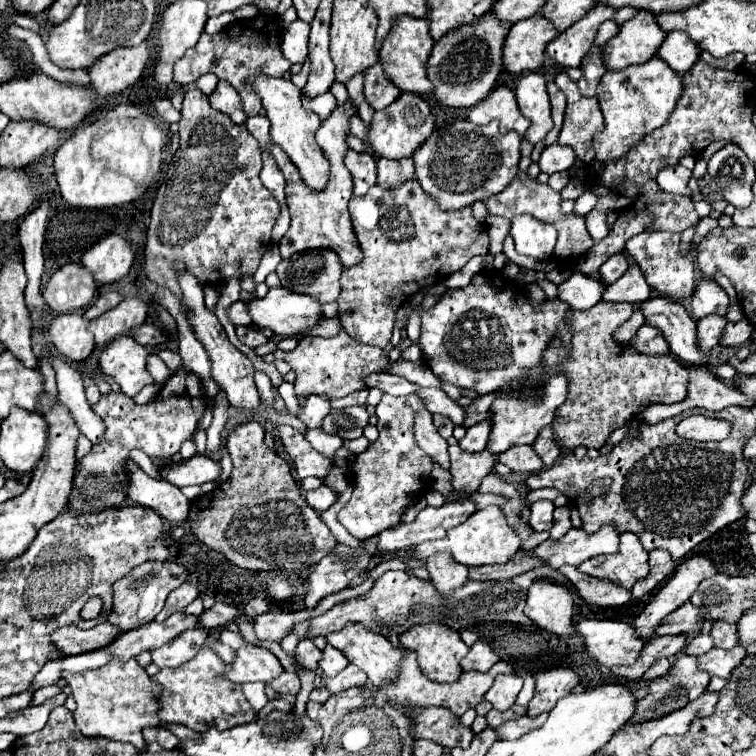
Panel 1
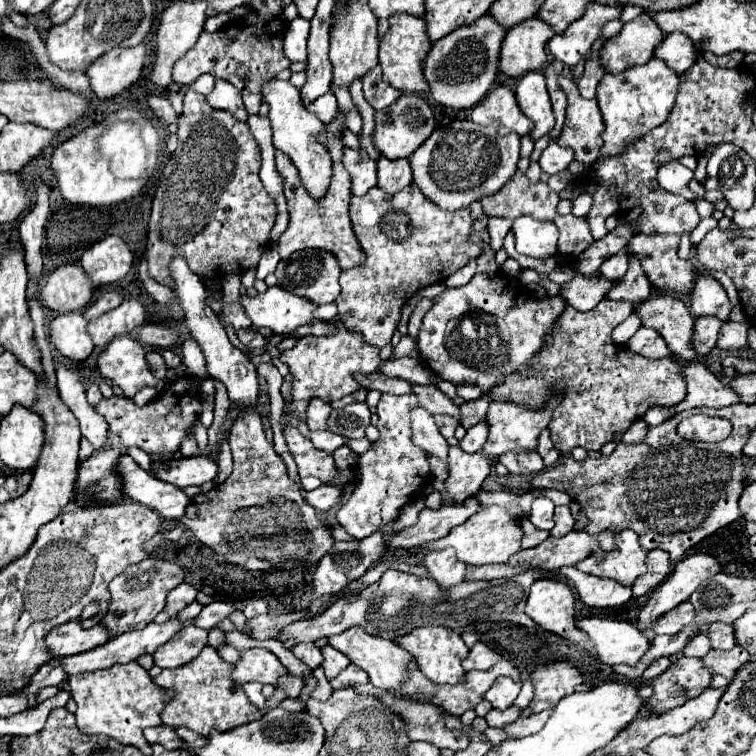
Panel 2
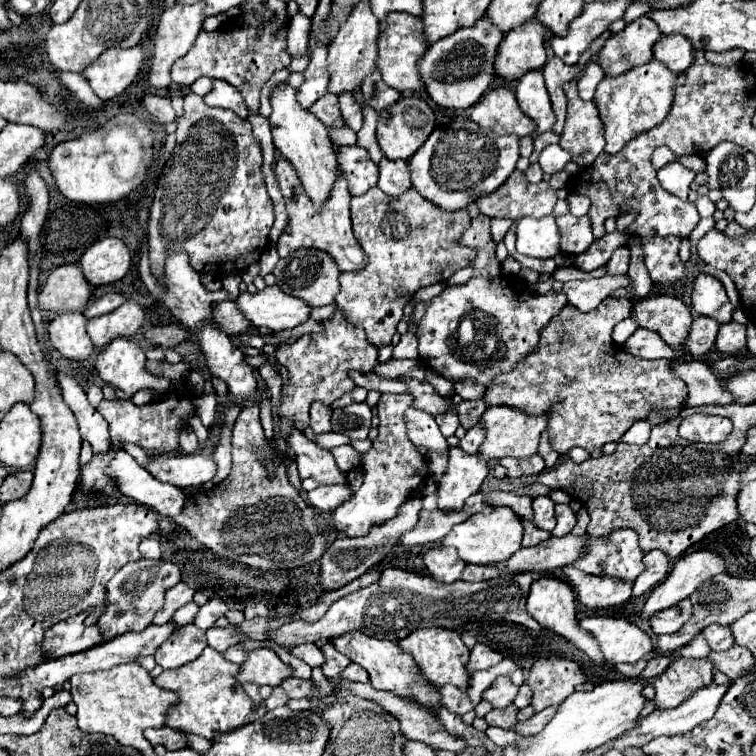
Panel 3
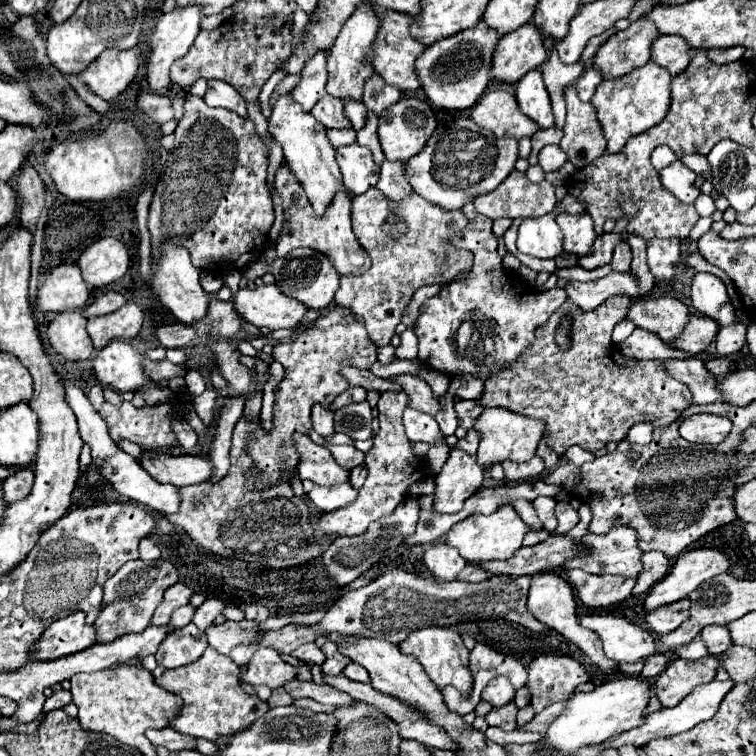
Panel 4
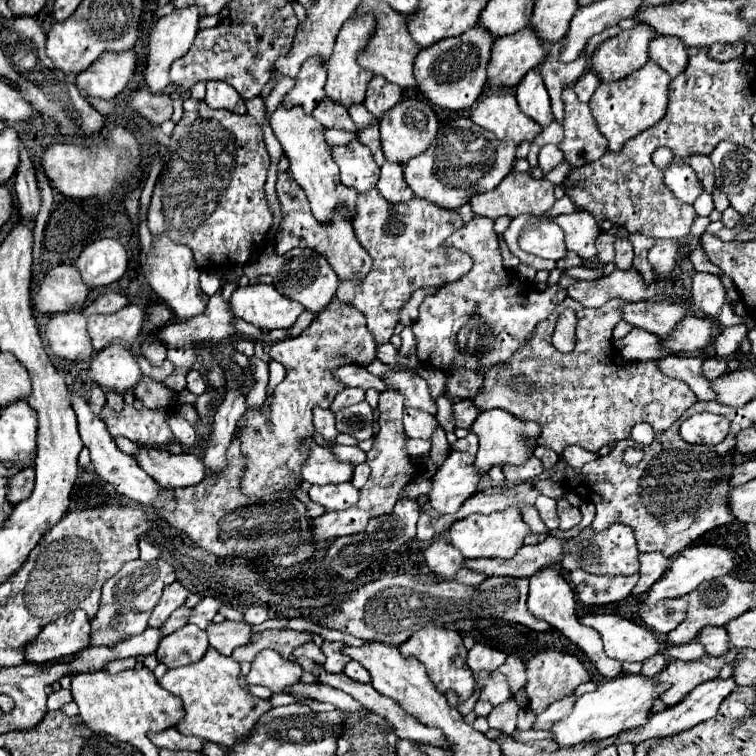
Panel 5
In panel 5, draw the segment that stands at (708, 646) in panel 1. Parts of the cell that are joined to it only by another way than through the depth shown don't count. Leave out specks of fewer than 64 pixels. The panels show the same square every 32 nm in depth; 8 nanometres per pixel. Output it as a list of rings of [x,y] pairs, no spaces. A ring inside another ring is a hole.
[[[692,640],[688,644],[680,644],[680,646],[668,646],[668,656],[672,660],[696,660],[704,656],[704,646],[698,640]]]

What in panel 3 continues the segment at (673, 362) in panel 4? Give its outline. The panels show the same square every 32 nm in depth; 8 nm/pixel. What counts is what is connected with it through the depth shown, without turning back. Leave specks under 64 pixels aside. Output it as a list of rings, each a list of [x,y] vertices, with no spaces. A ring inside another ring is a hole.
[[[674,360],[672,372],[674,372],[674,376],[680,376],[680,380],[690,390],[690,398],[688,398],[686,406],[704,406],[704,404],[728,404],[728,402],[734,402],[732,396],[728,392],[724,392],[724,386],[714,376],[714,372],[710,372],[710,368],[702,360]]]

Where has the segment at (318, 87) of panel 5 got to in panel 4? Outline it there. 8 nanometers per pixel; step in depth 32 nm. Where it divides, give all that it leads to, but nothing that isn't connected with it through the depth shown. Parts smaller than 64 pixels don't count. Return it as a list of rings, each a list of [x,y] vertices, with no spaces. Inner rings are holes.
[[[318,52],[316,56],[312,56],[306,64],[304,70],[300,72],[300,82],[298,86],[290,92],[292,100],[302,104],[304,112],[310,112],[312,106],[326,96],[324,92],[324,84],[326,84],[326,56],[324,52]]]

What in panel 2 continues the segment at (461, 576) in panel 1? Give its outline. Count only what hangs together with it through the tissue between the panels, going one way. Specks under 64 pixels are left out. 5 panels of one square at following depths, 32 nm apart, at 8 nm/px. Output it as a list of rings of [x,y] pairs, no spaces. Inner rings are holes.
[[[452,548],[426,554],[424,566],[428,568],[430,576],[442,588],[450,588],[450,586],[462,582],[464,580],[464,572],[466,572],[466,566],[456,558],[456,552]]]

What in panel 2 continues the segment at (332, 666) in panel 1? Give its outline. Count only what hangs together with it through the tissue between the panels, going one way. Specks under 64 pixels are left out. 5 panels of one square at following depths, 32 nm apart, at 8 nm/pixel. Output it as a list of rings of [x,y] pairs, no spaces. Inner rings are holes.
[[[326,644],[322,648],[322,654],[324,654],[324,662],[322,662],[322,670],[326,674],[326,678],[336,678],[338,672],[342,672],[350,660],[342,654],[342,652],[336,652],[330,644]]]

